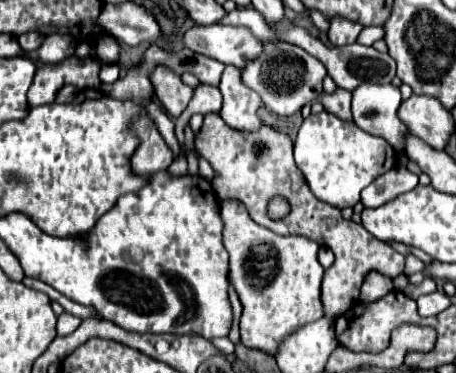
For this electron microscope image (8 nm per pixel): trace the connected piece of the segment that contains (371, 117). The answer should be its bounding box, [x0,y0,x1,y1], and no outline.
[353,82,409,152]

